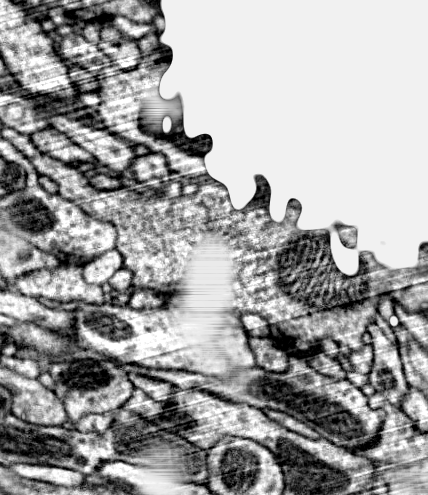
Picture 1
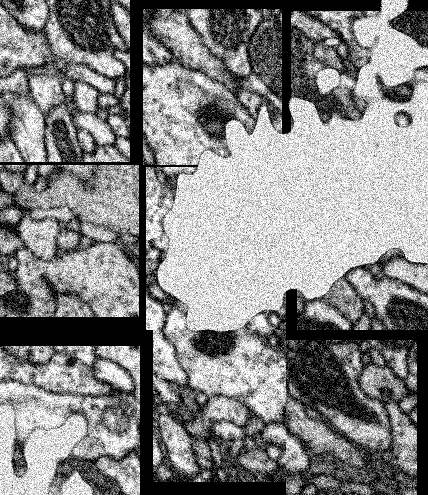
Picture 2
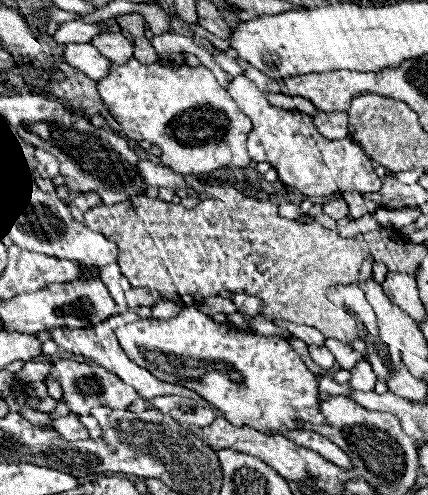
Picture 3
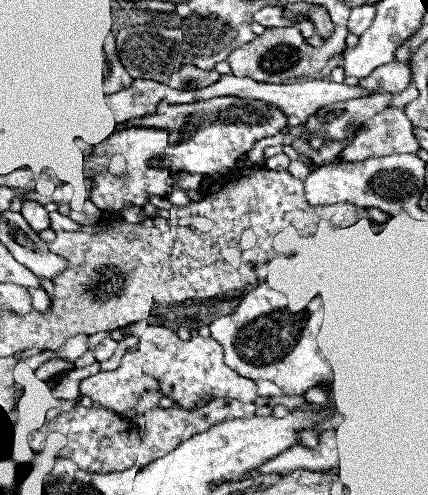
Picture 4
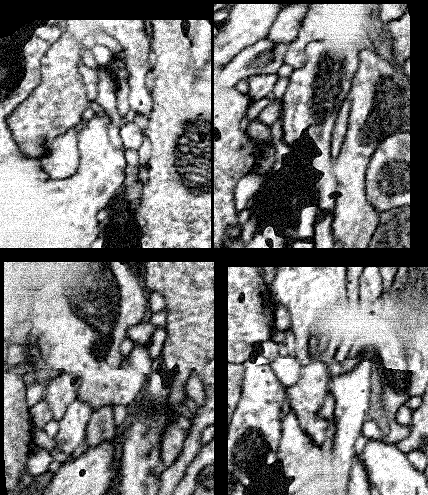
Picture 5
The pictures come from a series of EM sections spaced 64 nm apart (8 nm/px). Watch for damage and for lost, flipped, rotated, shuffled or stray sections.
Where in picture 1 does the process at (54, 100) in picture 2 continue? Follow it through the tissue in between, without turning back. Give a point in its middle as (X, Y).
(416, 406)

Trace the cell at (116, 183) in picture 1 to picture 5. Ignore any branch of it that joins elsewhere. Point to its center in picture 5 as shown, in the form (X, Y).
(195, 389)

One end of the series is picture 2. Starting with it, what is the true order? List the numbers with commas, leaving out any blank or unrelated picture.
2, 3, 4, 5, 1

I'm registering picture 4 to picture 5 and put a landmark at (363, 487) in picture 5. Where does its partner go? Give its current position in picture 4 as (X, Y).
(401, 66)

